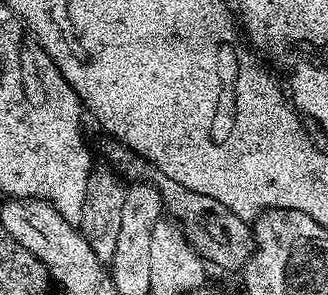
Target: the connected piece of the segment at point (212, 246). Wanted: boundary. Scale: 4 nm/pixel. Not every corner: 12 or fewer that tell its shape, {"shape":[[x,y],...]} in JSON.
{"shape":[[120,141],[102,160],[157,187],[208,266],[241,271],[255,234],[225,203],[169,179]]}

